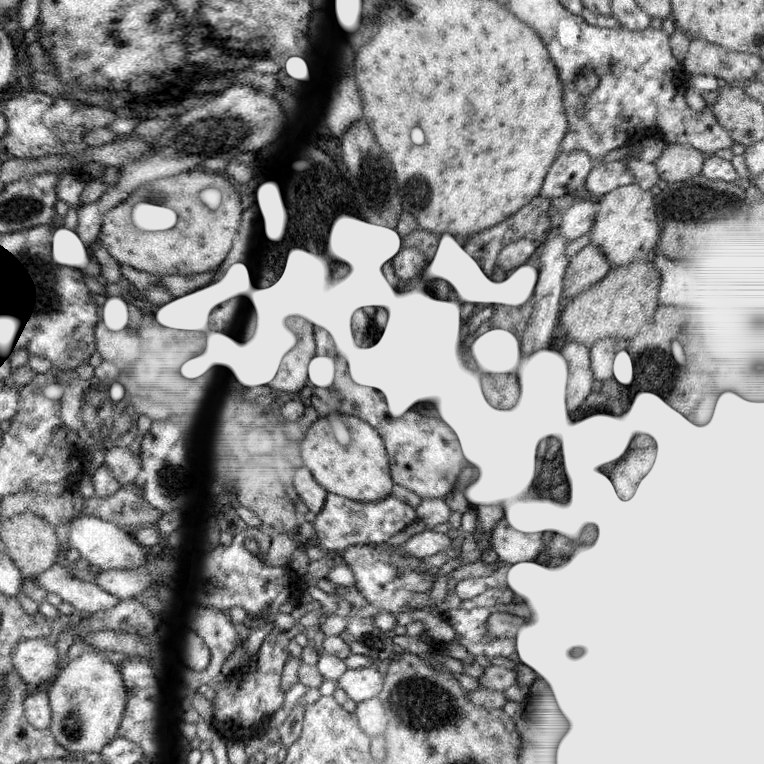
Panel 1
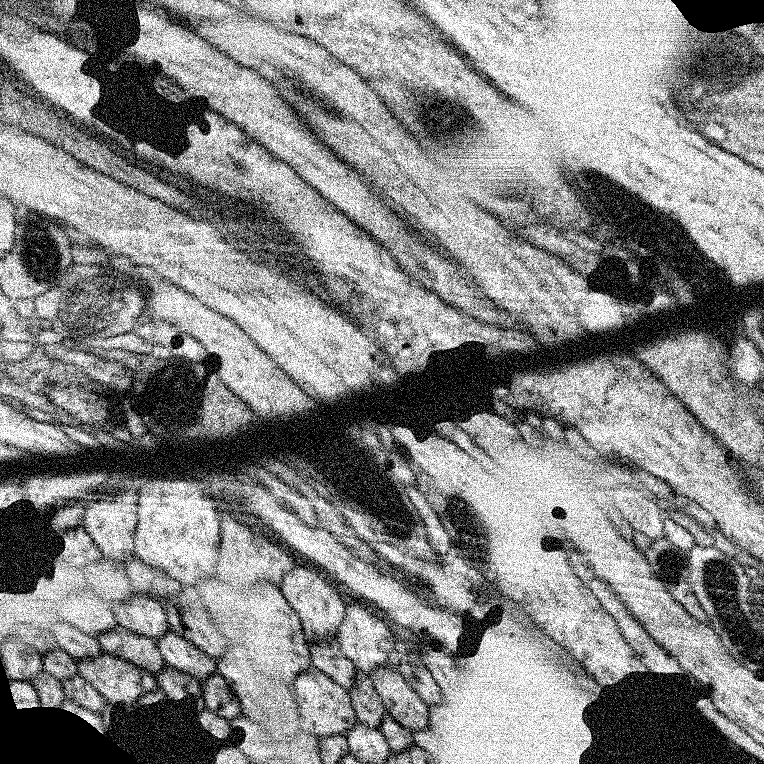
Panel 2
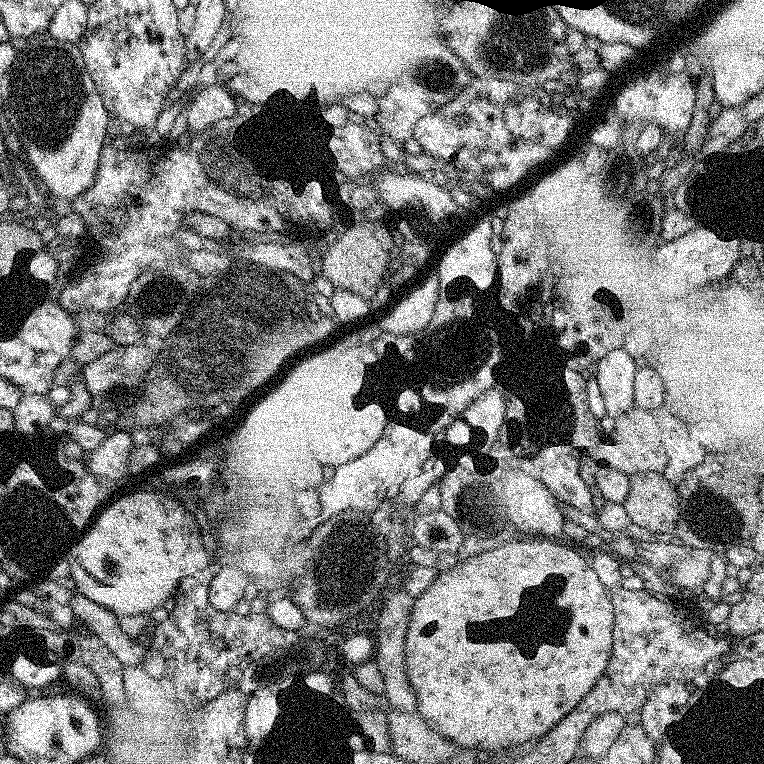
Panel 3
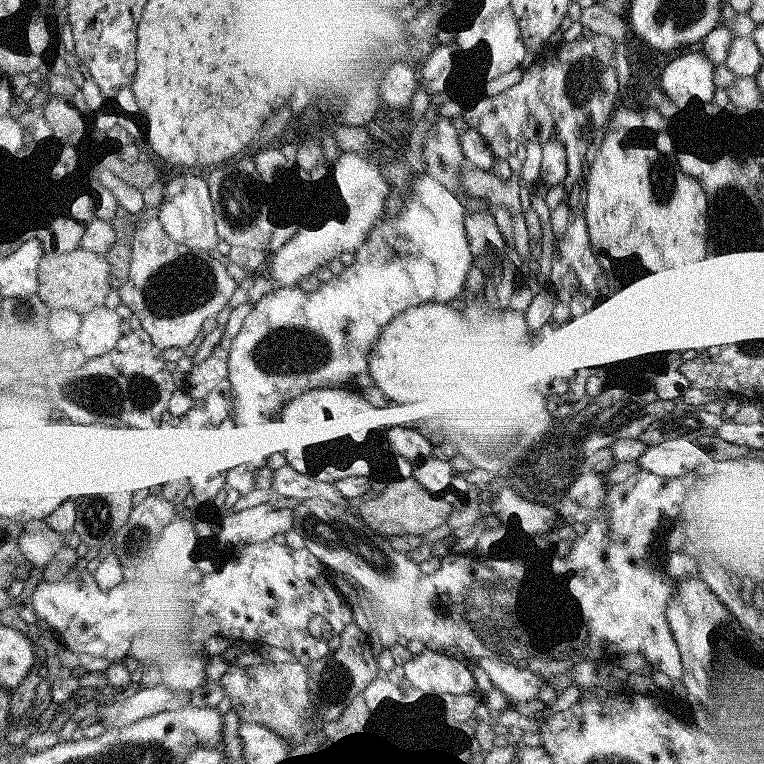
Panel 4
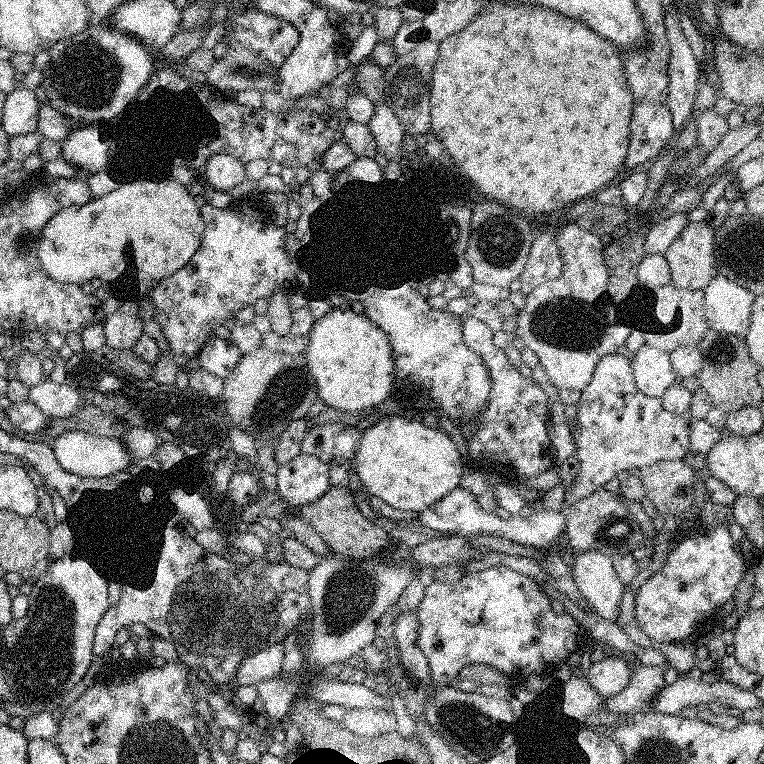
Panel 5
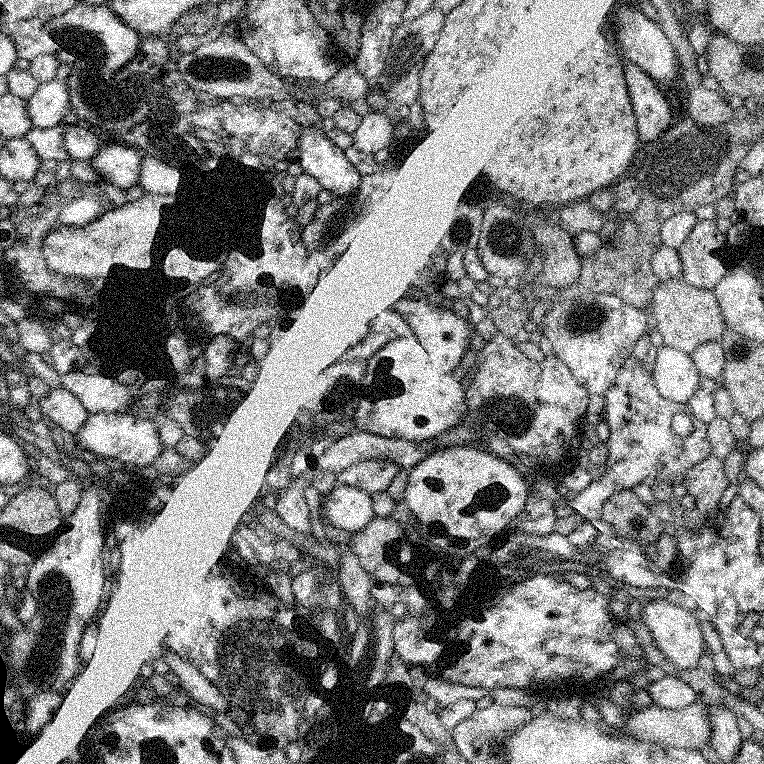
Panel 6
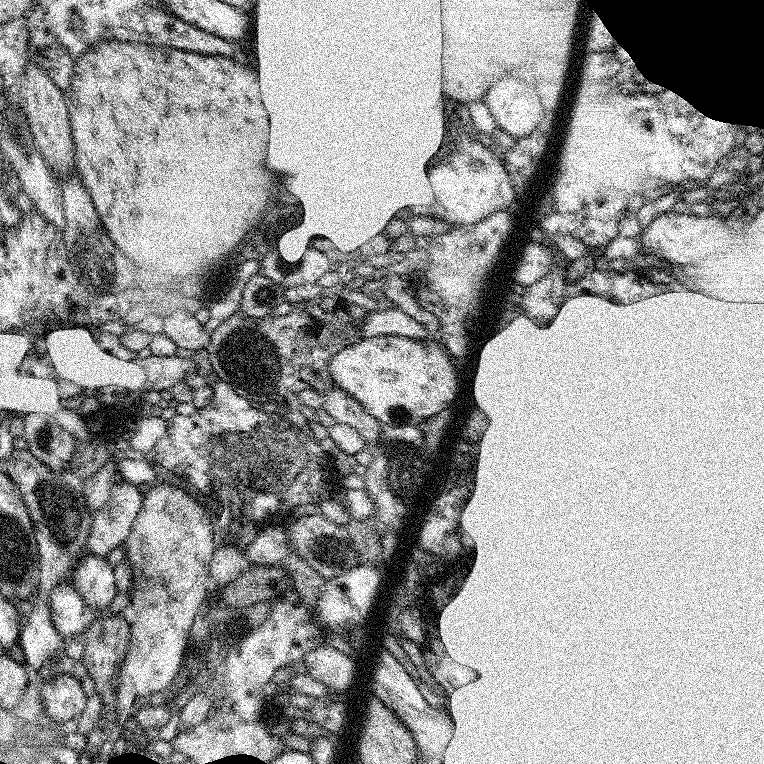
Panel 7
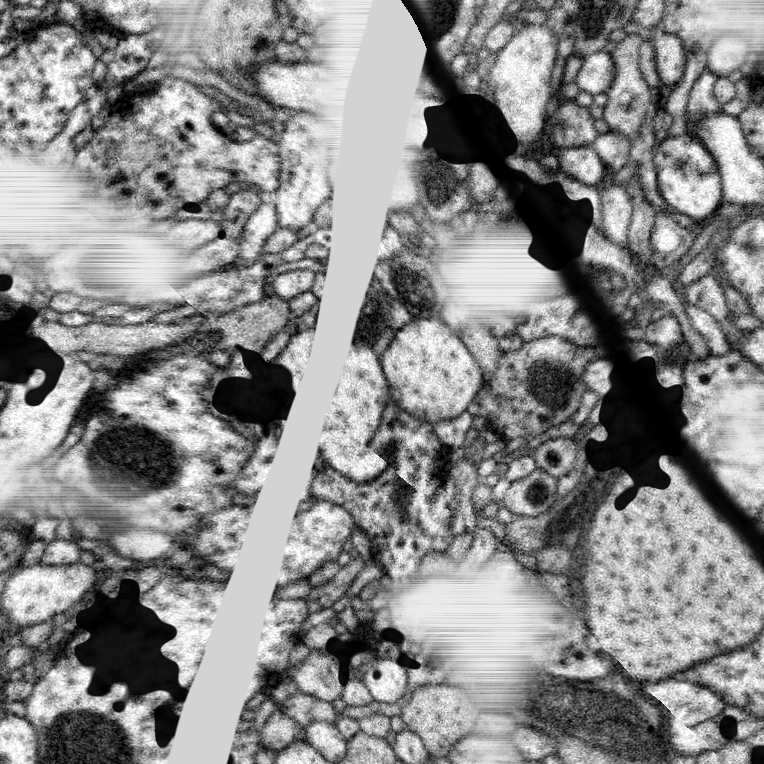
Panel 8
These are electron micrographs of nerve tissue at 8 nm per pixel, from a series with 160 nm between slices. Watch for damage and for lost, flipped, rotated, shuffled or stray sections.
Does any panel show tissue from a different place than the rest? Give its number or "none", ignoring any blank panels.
2

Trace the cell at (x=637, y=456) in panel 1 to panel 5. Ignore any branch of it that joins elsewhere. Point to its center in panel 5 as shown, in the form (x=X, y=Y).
(x=756, y=466)

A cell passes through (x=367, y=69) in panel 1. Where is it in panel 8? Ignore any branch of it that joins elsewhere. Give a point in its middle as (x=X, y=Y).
(x=686, y=558)

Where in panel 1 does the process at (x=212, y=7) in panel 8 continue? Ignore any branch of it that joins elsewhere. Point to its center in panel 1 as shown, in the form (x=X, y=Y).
(x=32, y=542)

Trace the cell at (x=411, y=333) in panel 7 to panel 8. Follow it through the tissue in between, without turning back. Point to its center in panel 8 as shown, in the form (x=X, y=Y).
(x=451, y=434)

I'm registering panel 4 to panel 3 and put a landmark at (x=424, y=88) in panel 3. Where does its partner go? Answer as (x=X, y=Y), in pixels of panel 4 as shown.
(x=352, y=659)

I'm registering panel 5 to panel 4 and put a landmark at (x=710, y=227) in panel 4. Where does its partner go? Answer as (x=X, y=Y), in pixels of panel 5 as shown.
(x=49, y=244)

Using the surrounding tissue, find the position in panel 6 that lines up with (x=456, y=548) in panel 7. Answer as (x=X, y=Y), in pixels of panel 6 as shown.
(x=277, y=575)

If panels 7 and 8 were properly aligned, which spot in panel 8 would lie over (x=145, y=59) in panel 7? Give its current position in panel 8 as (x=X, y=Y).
(x=738, y=616)

